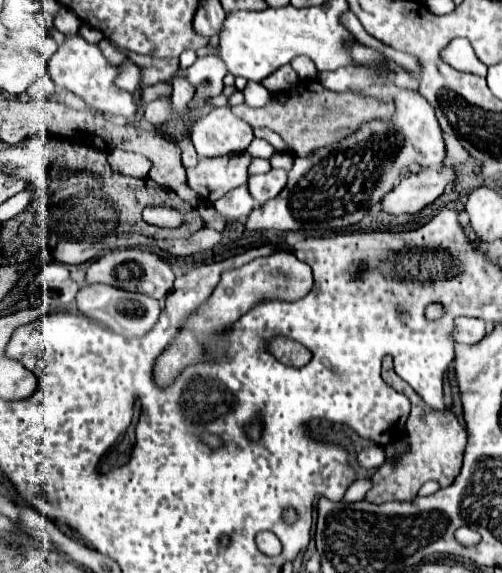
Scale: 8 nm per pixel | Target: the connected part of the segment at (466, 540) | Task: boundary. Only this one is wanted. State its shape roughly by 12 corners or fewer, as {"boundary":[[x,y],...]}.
{"boundary":[[459,528],[455,538],[461,546],[475,546],[481,540],[471,528]]}

